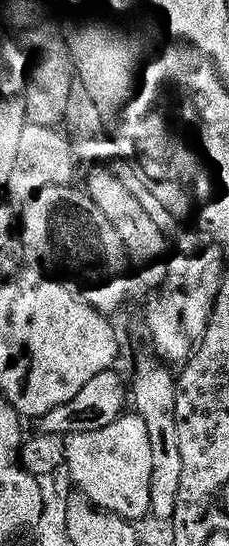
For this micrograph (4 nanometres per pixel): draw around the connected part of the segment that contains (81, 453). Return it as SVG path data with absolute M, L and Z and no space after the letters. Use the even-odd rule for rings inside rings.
M126 413L102 430L101 434L71 435L65 440L65 470L70 470L70 479L77 489L99 511L120 516L129 521L147 518L150 515L152 493L152 445L148 428L137 413Z

